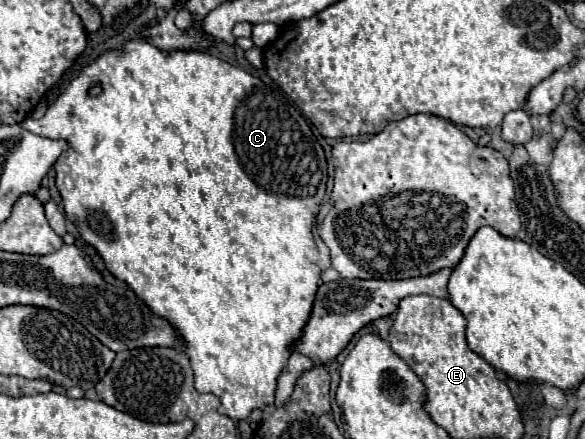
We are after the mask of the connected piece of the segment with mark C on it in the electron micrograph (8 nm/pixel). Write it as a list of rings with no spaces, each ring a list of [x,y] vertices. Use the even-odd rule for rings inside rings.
[[[137,37],[137,39],[125,41],[125,43],[123,43],[121,47],[117,47],[117,49],[111,49],[111,51],[105,51],[103,55],[99,55],[91,65],[87,65],[87,67],[69,83],[69,87],[57,97],[57,101],[51,103],[51,105],[47,107],[47,113],[45,113],[41,119],[25,119],[21,125],[23,125],[27,131],[37,133],[37,135],[41,135],[41,137],[63,139],[63,141],[69,143],[69,149],[67,149],[67,151],[57,159],[57,163],[55,163],[55,175],[57,175],[57,177],[55,177],[55,185],[57,185],[57,189],[59,189],[59,195],[61,195],[61,201],[63,201],[63,209],[65,209],[67,219],[77,227],[79,235],[81,235],[81,237],[101,255],[101,259],[105,261],[107,271],[109,271],[111,275],[115,275],[117,279],[125,281],[125,283],[127,283],[127,285],[129,285],[129,287],[131,287],[131,289],[151,307],[153,313],[157,313],[159,317],[165,317],[165,319],[167,319],[169,323],[173,323],[173,327],[181,333],[181,337],[183,337],[183,341],[185,341],[185,353],[189,355],[191,367],[193,367],[193,373],[195,373],[195,389],[197,389],[199,393],[213,393],[213,395],[217,395],[219,401],[221,401],[219,413],[221,413],[221,415],[227,415],[227,417],[231,417],[231,419],[237,419],[237,421],[245,421],[253,409],[263,409],[263,407],[271,405],[271,403],[273,403],[273,395],[275,395],[277,375],[279,375],[281,369],[285,367],[285,361],[287,361],[289,355],[291,355],[291,345],[293,345],[293,341],[301,335],[301,329],[303,329],[305,321],[309,319],[309,313],[311,313],[311,307],[313,307],[313,299],[315,299],[315,291],[317,291],[317,287],[319,287],[319,275],[321,275],[323,269],[329,267],[329,249],[327,249],[325,243],[321,241],[321,237],[319,237],[319,233],[317,233],[317,227],[315,227],[315,217],[317,217],[319,205],[321,205],[321,201],[323,201],[323,197],[325,197],[327,163],[325,163],[325,153],[323,153],[321,145],[319,145],[317,139],[313,137],[311,127],[309,127],[309,123],[303,119],[303,115],[301,115],[301,111],[297,109],[297,105],[293,105],[293,101],[291,101],[285,93],[281,93],[277,87],[265,85],[259,77],[255,77],[255,75],[247,73],[245,69],[235,67],[235,65],[231,65],[231,63],[227,63],[227,61],[223,61],[223,59],[219,59],[219,57],[207,53],[207,51],[197,51],[197,49],[175,49],[175,51],[171,51],[171,53],[165,55],[159,47],[155,47],[155,45],[147,43],[145,39]],[[95,85],[101,87],[101,93],[99,93],[99,95],[89,95],[91,87],[95,87]]]

